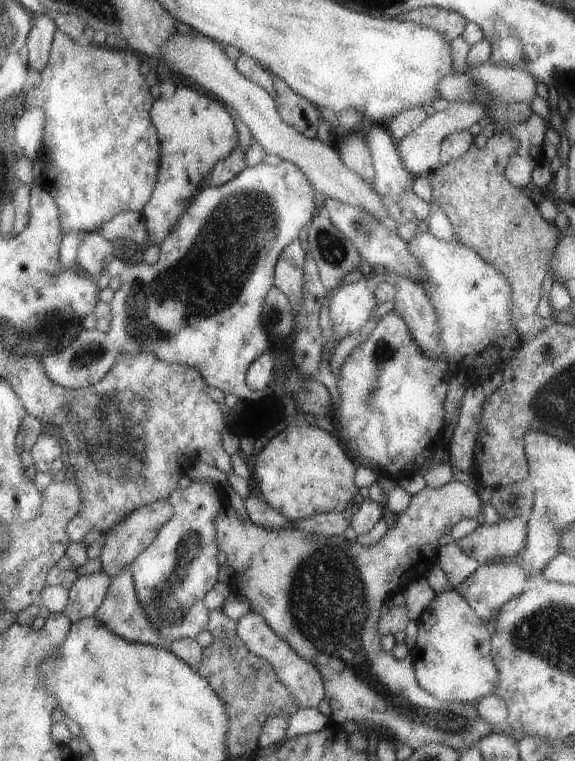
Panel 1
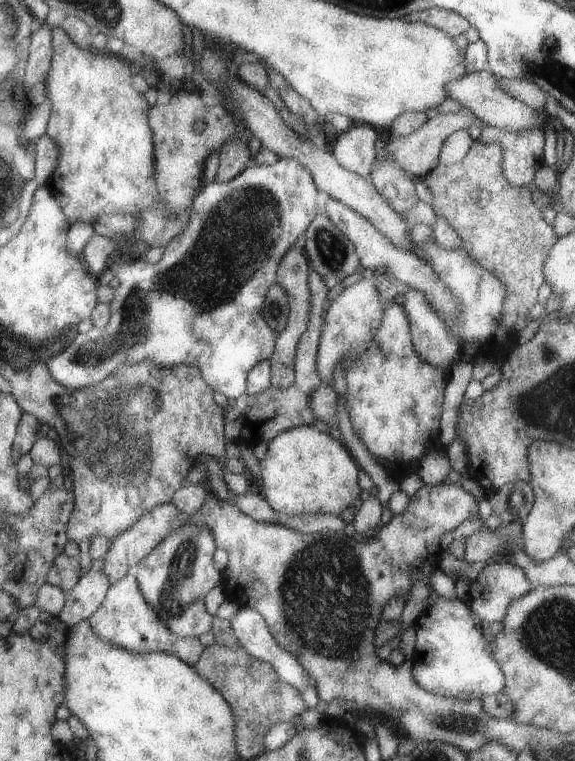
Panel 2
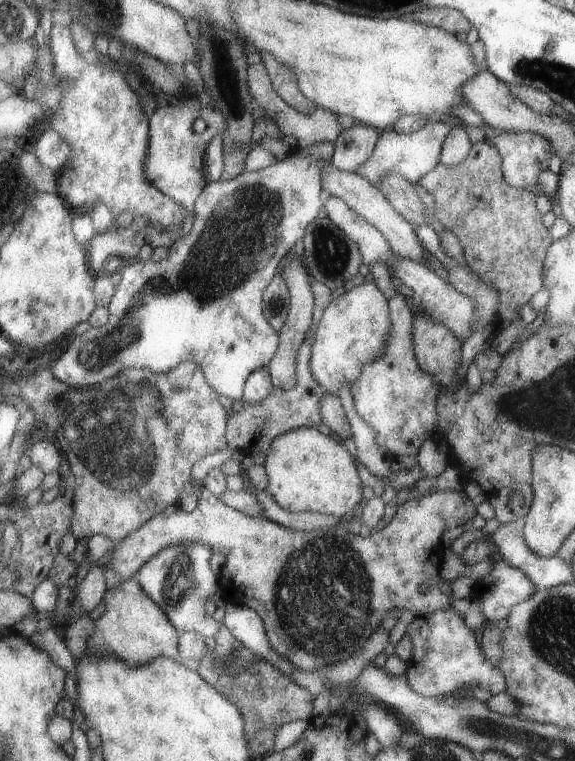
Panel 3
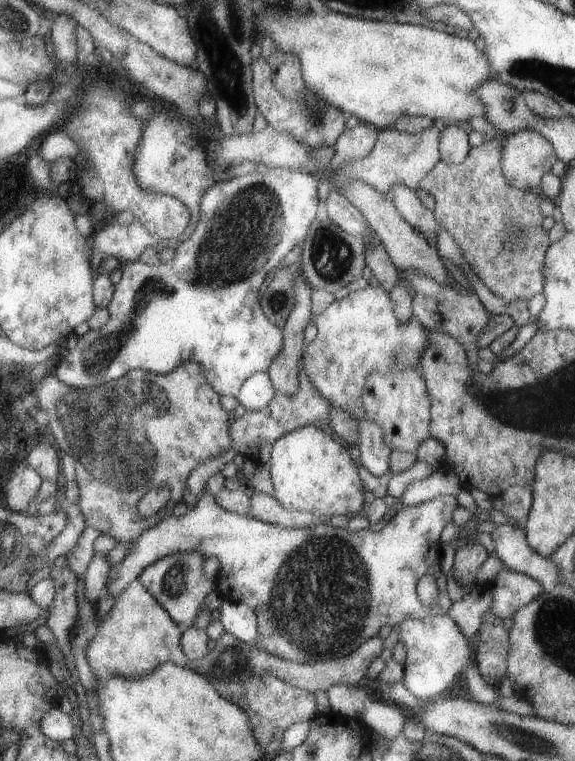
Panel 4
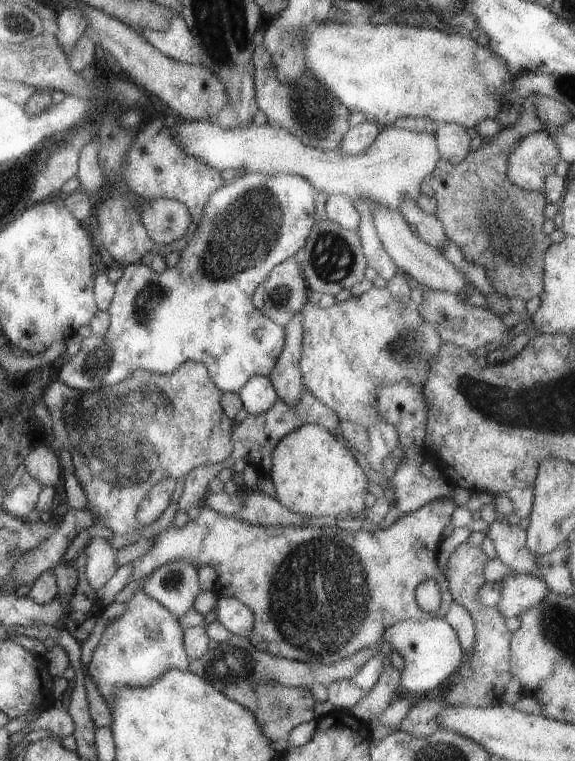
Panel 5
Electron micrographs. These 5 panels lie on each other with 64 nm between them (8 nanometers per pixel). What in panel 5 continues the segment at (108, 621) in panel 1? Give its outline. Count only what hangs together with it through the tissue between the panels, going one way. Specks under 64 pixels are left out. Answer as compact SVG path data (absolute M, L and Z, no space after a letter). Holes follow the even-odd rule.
M135 590L121 605L123 612L105 625L87 668L107 707L113 700L113 686L149 686L165 670L189 669L190 660L182 645L183 629L173 614L145 596L142 590Z

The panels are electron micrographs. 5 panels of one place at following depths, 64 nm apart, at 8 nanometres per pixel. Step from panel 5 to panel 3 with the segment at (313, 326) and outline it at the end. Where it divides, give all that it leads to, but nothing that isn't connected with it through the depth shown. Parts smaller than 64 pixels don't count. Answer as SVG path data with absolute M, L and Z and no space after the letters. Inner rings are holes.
M363 283L346 290L323 309L307 360L311 378L318 382L323 393L337 396L339 386L350 388L351 382L361 374L361 368L379 356L389 330L387 309L388 301L374 283Z

